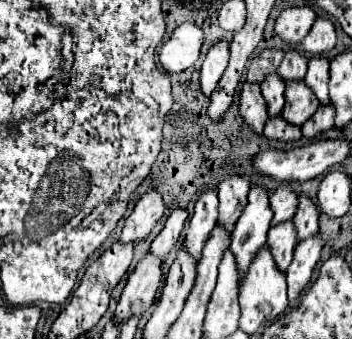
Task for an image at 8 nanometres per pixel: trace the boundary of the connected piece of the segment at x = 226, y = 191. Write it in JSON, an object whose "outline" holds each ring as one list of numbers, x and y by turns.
{"outline":[[234,174,218,184,218,198,220,198,218,220,224,224,226,230,234,230,234,224,248,202,248,190,250,190,250,178,244,174]]}

